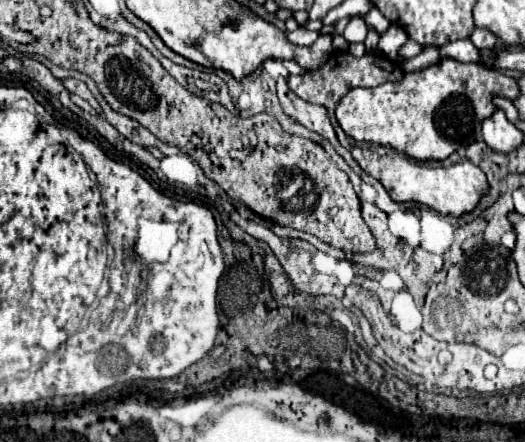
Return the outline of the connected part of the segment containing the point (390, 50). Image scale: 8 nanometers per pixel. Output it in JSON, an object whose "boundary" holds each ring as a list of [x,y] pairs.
{"boundary":[[[392,25],[392,27],[380,37],[378,49],[380,49],[384,55],[388,55],[392,61],[398,61],[398,51],[400,51],[400,47],[406,43],[406,39],[408,39],[406,31],[400,29],[400,27],[396,27],[396,25]]]}

